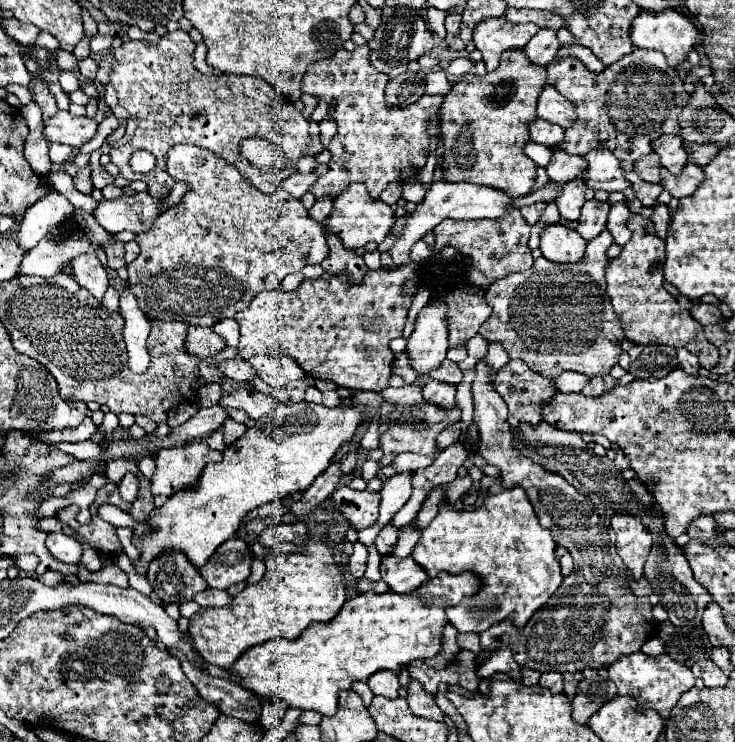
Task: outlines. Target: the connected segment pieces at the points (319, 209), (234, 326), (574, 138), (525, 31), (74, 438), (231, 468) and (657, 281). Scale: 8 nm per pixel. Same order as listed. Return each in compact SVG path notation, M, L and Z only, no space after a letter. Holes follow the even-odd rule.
M322 197L322 199L316 199L316 203L310 207L308 215L312 219L316 219L318 223L324 223L324 219L328 219L332 211L332 197Z
M226 319L226 321L216 323L216 327L212 327L212 331L222 335L228 341L228 347L236 347L236 343L238 343L238 323L234 319Z
M634 49L632 55L624 55L618 63L606 67L602 73L582 71L583 63L572 57L554 61L548 67L548 83L576 107L576 121L564 129L564 139L560 145L556 145L556 149L570 155L610 149L618 159L636 161L638 157L652 153L650 141L656 139L656 135L680 131L678 115L688 101L688 93L684 91L678 71L666 65L660 51ZM632 55L640 55L638 63L630 61L634 59Z
M498 17L478 23L472 41L482 53L486 71L494 71L504 51L524 47L536 33L538 27L534 23L508 23L504 17Z
M86 417L82 421L82 425L74 427L74 429L64 429L64 431L48 431L48 433L38 433L38 439L52 439L52 443L58 443L58 441L70 441L70 443L80 443L80 441L88 441L94 433L96 433L96 425L92 423L90 417Z
M276 403L276 407L266 415L260 417L254 427L248 427L246 433L232 443L230 447L226 447L224 451L224 459L220 463L208 463L202 471L202 477L198 481L198 487L194 487L192 491L178 491L176 495L172 495L164 507L154 509L150 513L148 525L152 525L152 533L144 533L140 537L134 535L134 543L136 547L140 547L140 563L134 563L136 571L140 575L146 575L148 571L148 563L160 555L160 551L166 549L176 549L180 547L180 551L184 551L188 555L188 559L192 559L192 563L196 567L202 567L210 555L218 549L220 543L224 543L226 539L234 537L242 517L262 505L262 503L272 503L272 501L282 501L294 493L306 491L314 479L328 469L328 465L332 463L332 457L336 455L336 451L344 445L350 443L358 425L364 421L364 411L360 407L354 405L340 405L336 409L328 409L324 405L314 405L314 403L296 403L296 405L284 405L284 403Z
M630 215L626 221L632 229L632 239L622 247L622 253L606 267L608 295L614 313L620 317L626 339L638 345L672 345L686 347L694 353L704 369L712 369L718 363L718 349L708 343L704 329L692 315L678 305L678 301L664 289L664 241L656 239L652 221L642 215Z

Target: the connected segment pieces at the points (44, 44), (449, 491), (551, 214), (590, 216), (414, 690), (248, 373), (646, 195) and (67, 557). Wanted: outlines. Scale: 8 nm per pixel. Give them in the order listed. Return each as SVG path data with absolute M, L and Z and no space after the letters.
M40 31L40 35L34 41L34 47L42 47L42 49L48 49L48 51L56 51L56 49L60 49L60 43L52 35Z
M464 477L464 479L454 479L452 483L448 483L446 485L446 499L450 501L450 503L454 503L462 493L466 493L468 489L472 487L472 479L470 477Z
M548 203L548 207L546 207L546 211L542 213L542 217L540 217L540 221L534 225L534 231L538 229L544 229L544 227L548 227L548 225L554 225L554 223L558 223L560 221L560 213L556 211L556 205L554 203Z
M586 201L586 205L582 207L582 215L578 219L578 235L586 241L594 239L596 235L600 235L604 231L604 223L608 217L608 207L610 203L598 203L598 201Z
M410 679L410 685L408 685L408 697L406 697L408 705L410 705L410 711L414 715L422 715L426 719L434 719L434 721L442 721L444 719L444 713L438 709L438 705L434 703L434 697L428 695L418 681Z
M228 359L228 361L224 361L222 363L222 367L220 367L220 371L226 375L226 377L230 377L230 379L234 379L234 381L252 381L254 377L256 377L256 371L254 371L254 367L248 363L248 361L242 361L242 359Z
M626 173L626 179L632 183L632 189L644 207L652 207L656 203L658 195L662 193L662 187L658 183L640 181L640 177L636 173Z
M48 533L46 547L52 553L52 557L56 557L62 563L70 563L70 565L80 563L82 545L76 543L72 537L64 535L64 533Z

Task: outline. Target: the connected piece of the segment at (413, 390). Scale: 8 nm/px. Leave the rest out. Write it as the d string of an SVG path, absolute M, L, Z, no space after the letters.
M406 385L400 389L384 389L382 397L388 403L394 403L394 411L390 415L390 429L380 437L380 447L384 453L420 453L420 455L432 455L436 451L436 437L448 427L454 425L460 417L458 407L454 411L440 411L440 407L432 407L430 403L424 403L420 395L418 385Z

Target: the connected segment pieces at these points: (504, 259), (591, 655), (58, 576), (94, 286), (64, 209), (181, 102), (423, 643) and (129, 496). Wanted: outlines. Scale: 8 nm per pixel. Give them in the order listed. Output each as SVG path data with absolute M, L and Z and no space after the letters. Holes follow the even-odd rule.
M508 207L508 211L498 219L478 219L472 223L464 223L464 221L452 223L450 219L446 219L444 223L434 227L436 243L430 247L430 251L436 255L442 247L452 245L454 249L460 251L464 259L468 259L468 267L482 271L494 283L496 279L504 279L512 273L526 271L532 267L534 259L530 255L528 235L530 235L530 225L524 223L520 211Z
M478 361L474 369L474 423L480 431L480 455L488 465L494 465L500 471L504 487L518 485L526 491L540 525L546 527L556 545L568 549L574 559L574 571L564 577L556 595L552 595L552 599L548 599L548 603L532 615L524 629L484 631L484 635L480 635L482 653L490 653L500 641L502 645L512 647L514 659L522 667L536 669L540 673L576 673L586 667L600 669L612 665L620 655L638 651L650 637L650 631L654 635L658 627L652 617L650 599L638 599L628 587L628 567L616 553L610 527L614 509L592 505L592 501L580 495L564 477L544 471L540 465L534 465L528 457L514 449L510 425L506 421L508 409L504 399L488 383L488 365Z
M46 571L44 575L38 575L36 579L38 579L40 583L44 583L44 585L48 585L48 587L56 587L56 585L62 583L64 575L62 575L62 573L56 573L56 571Z
M92 243L90 251L72 259L72 267L74 267L74 279L78 281L78 285L88 289L94 295L94 299L102 303L104 293L108 289L108 277L106 277L106 271L96 257L98 249L100 247Z
M42 175L42 179L48 187L48 193L44 195L44 199L28 209L24 223L20 225L20 231L16 235L16 243L24 251L30 251L40 239L44 239L52 225L62 223L74 213L72 203L52 187L50 179L46 175Z
M182 29L166 33L158 45L128 39L120 49L112 49L114 67L110 73L110 81L118 93L118 105L126 107L126 111L138 119L132 141L112 147L112 163L120 167L120 175L124 179L140 179L148 183L148 193L152 197L164 197L174 185L174 179L166 175L164 167L168 149L176 143L196 143L200 147L216 151L218 155L224 155L224 159L236 165L236 169L244 175L244 179L248 179L248 183L260 187L264 193L274 193L280 187L284 173L260 173L240 153L240 143L246 137L272 141L276 149L284 152L286 157L291 155L290 163L296 163L306 156L305 147L310 141L308 121L304 121L302 113L286 97L282 97L270 83L262 79L198 73L192 65L192 53L194 41ZM138 149L150 151L156 157L156 167L146 175L134 173L128 163L132 153Z
M440 573L434 579L428 579L428 583L416 587L414 591L402 593L402 595L392 593L392 591L386 591L382 595L362 593L346 601L340 613L332 621L308 625L296 641L272 639L262 645L250 647L226 671L234 675L236 683L240 683L244 689L254 693L258 701L274 701L274 703L282 703L286 707L294 707L302 711L312 709L312 711L318 711L320 715L336 715L338 693L342 689L350 689L354 681L366 683L368 677L380 669L400 673L400 667L412 663L414 659L438 655L440 653L440 633L444 625L448 623L444 609L460 603L462 597L474 595L478 589L480 589L480 581L476 579L476 575Z
M126 473L126 475L122 477L122 481L120 481L118 489L120 489L120 495L122 495L122 499L132 503L132 501L136 499L136 495L138 495L138 479L136 479L136 475L132 475L132 473Z

